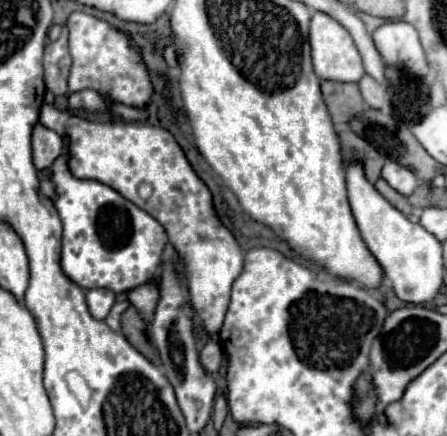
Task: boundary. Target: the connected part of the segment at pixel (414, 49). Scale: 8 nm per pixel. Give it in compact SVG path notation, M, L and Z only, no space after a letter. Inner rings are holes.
M384 22L372 34L372 38L388 66L406 66L416 76L424 76L428 72L428 62L420 44L418 30L410 22Z

